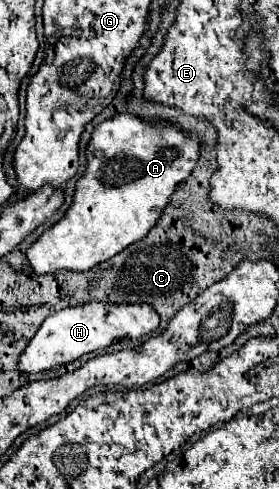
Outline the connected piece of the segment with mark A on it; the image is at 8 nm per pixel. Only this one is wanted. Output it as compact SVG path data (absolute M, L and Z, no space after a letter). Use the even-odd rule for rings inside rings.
M120 113L114 115L112 119L102 121L94 129L92 139L86 147L86 159L88 159L86 171L76 183L74 201L70 209L58 223L46 229L26 249L26 259L32 267L32 273L46 275L46 273L56 273L60 269L88 271L94 265L120 253L128 245L140 241L162 215L162 209L170 201L174 187L180 181L184 181L196 167L198 143L200 143L198 137L186 137L170 125L152 125L128 113Z

